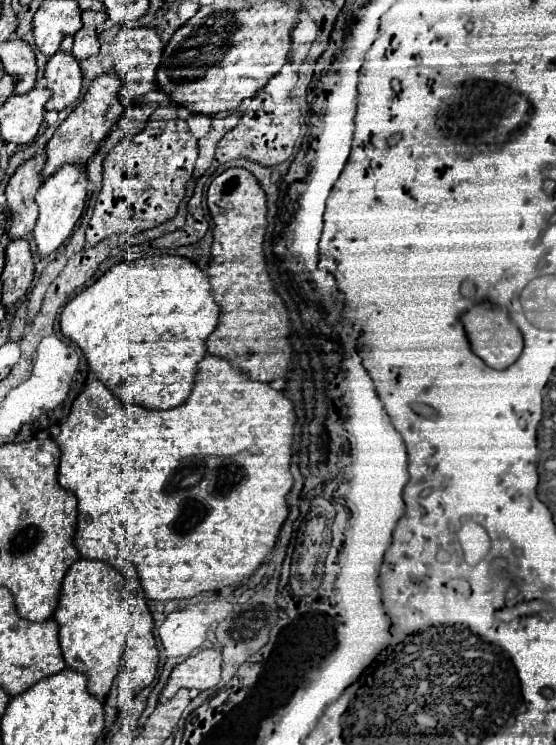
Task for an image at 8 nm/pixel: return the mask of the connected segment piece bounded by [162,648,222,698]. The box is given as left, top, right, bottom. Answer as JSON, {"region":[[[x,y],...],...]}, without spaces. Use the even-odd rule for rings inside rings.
{"region":[[[216,648],[202,650],[196,656],[186,658],[172,670],[168,684],[162,690],[162,696],[172,698],[180,688],[188,690],[214,688],[220,682],[220,664],[222,664],[222,654]]]}

